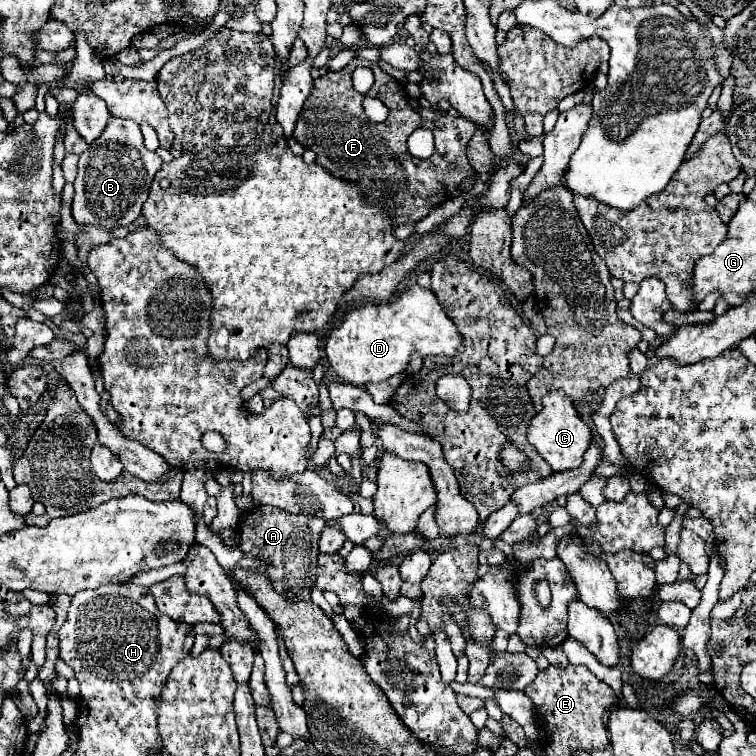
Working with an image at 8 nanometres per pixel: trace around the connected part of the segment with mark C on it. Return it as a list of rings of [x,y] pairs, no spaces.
[[[552,390],[552,394],[546,394],[542,398],[542,410],[530,420],[528,430],[528,442],[538,450],[538,454],[552,466],[552,470],[574,470],[582,464],[582,456],[590,446],[592,430],[588,424],[582,422],[574,402],[562,392]]]

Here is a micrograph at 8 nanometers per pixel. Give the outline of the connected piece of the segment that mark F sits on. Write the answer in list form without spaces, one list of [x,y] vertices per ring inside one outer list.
[[[354,58],[340,72],[328,72],[326,76],[314,80],[312,94],[304,102],[294,136],[304,148],[314,148],[316,162],[330,174],[360,184],[368,198],[384,202],[384,206],[392,212],[396,226],[418,222],[426,218],[434,206],[454,196],[464,178],[474,176],[466,158],[466,146],[478,126],[466,118],[450,116],[436,122],[424,120],[422,126],[434,132],[436,152],[428,160],[418,160],[408,152],[406,140],[416,128],[420,128],[420,114],[408,106],[404,86],[390,74],[382,72],[376,64],[370,66],[376,82],[368,94],[372,98],[380,98],[384,104],[396,104],[396,108],[390,108],[386,122],[376,124],[366,118],[362,110],[362,94],[352,86],[352,72],[356,66],[370,66],[370,62]]]

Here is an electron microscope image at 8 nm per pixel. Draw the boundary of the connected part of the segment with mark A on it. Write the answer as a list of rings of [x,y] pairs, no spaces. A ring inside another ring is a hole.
[[[256,506],[248,512],[240,524],[238,550],[244,558],[236,568],[250,568],[264,572],[278,594],[288,600],[310,600],[312,586],[316,584],[316,558],[320,556],[318,538],[326,522],[322,518],[312,518],[306,514],[288,514],[286,510],[276,510],[274,506]]]

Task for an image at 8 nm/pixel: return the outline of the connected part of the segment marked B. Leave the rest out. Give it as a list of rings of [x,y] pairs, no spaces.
[[[112,116],[100,138],[80,156],[78,176],[74,180],[74,220],[78,224],[94,224],[104,228],[132,224],[142,212],[152,178],[160,166],[162,160],[144,146],[140,126],[126,118]]]

